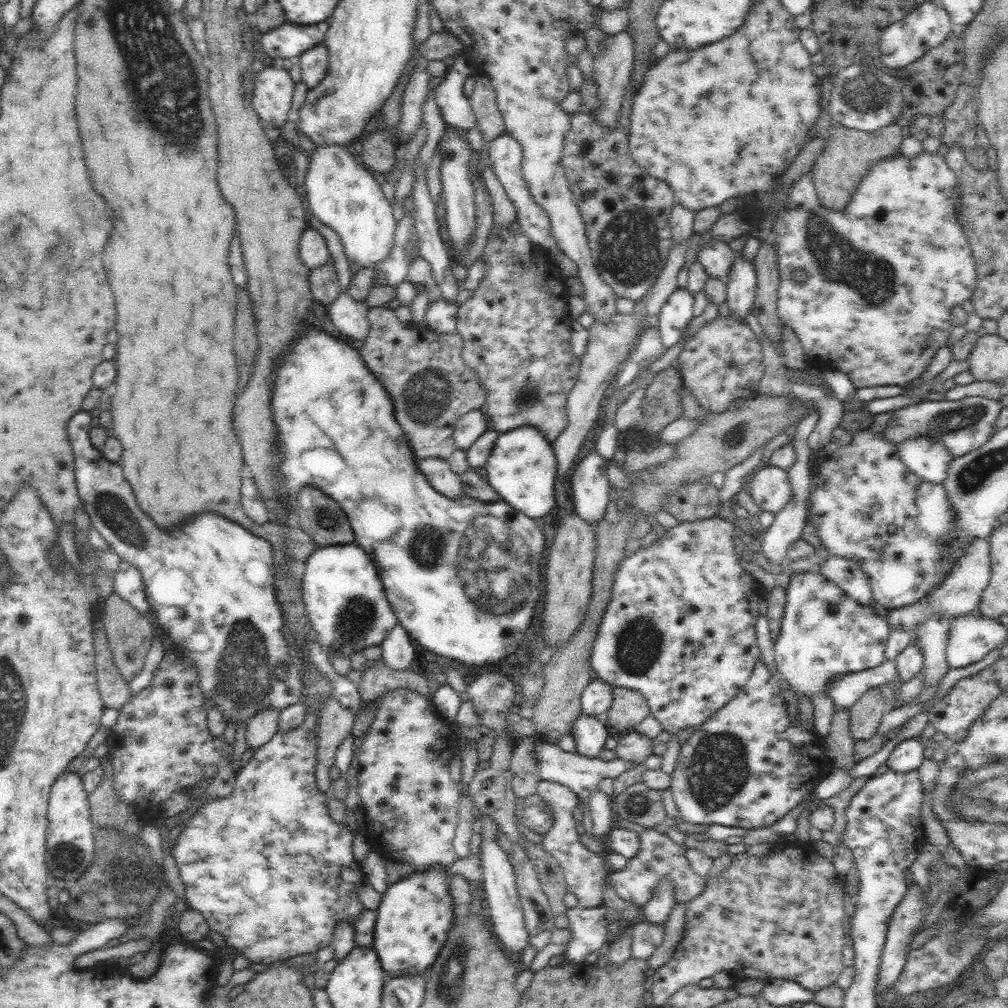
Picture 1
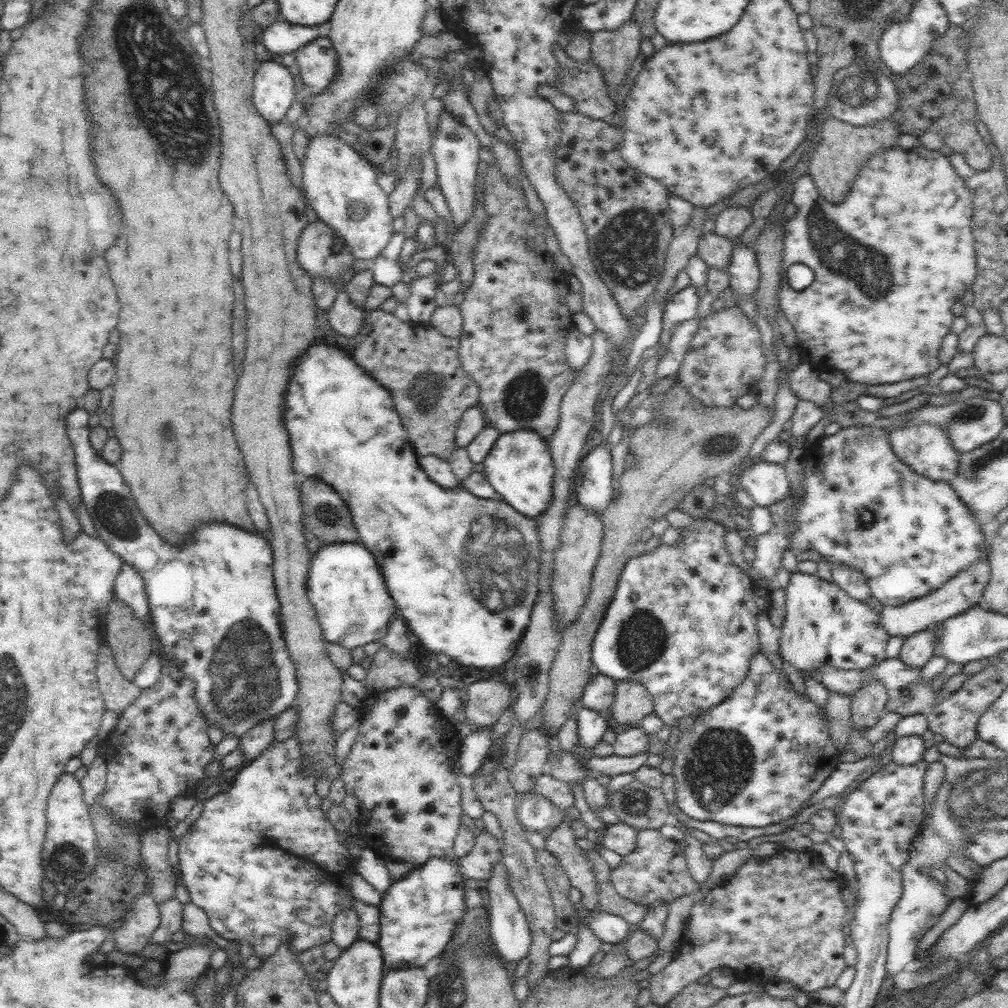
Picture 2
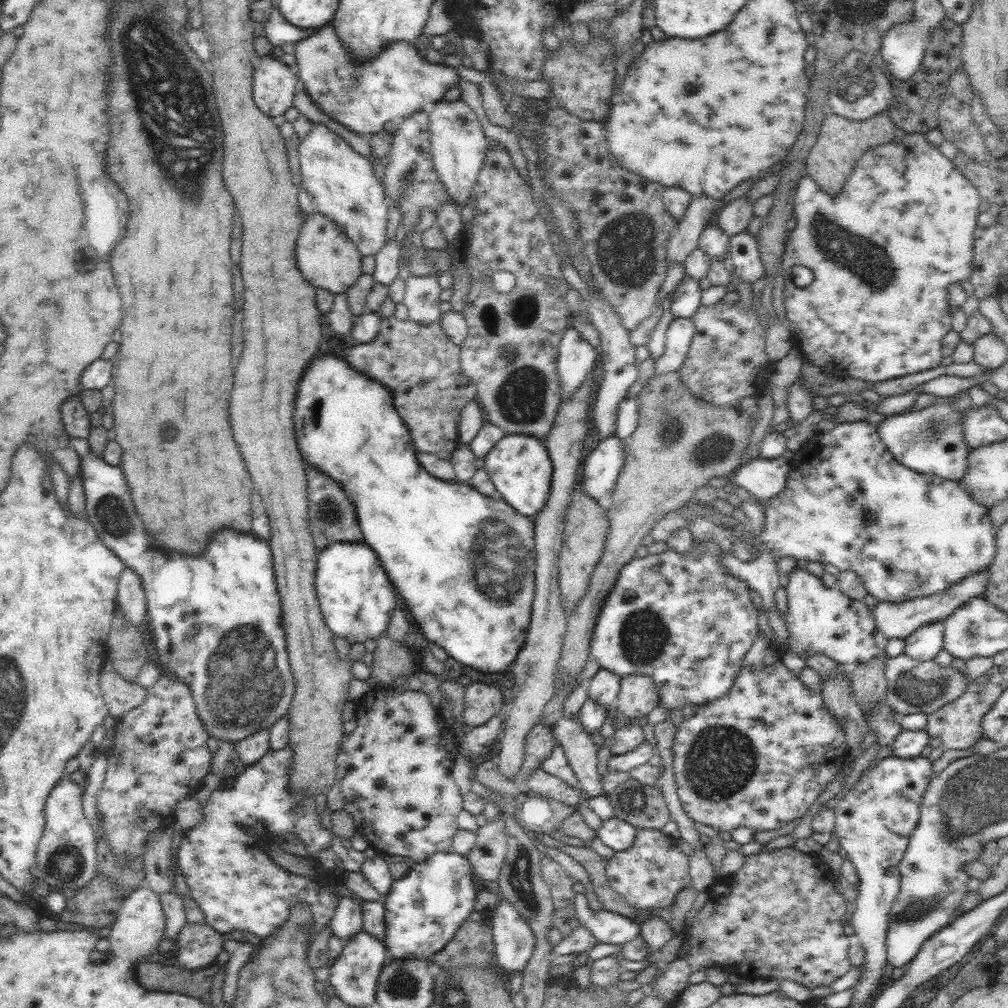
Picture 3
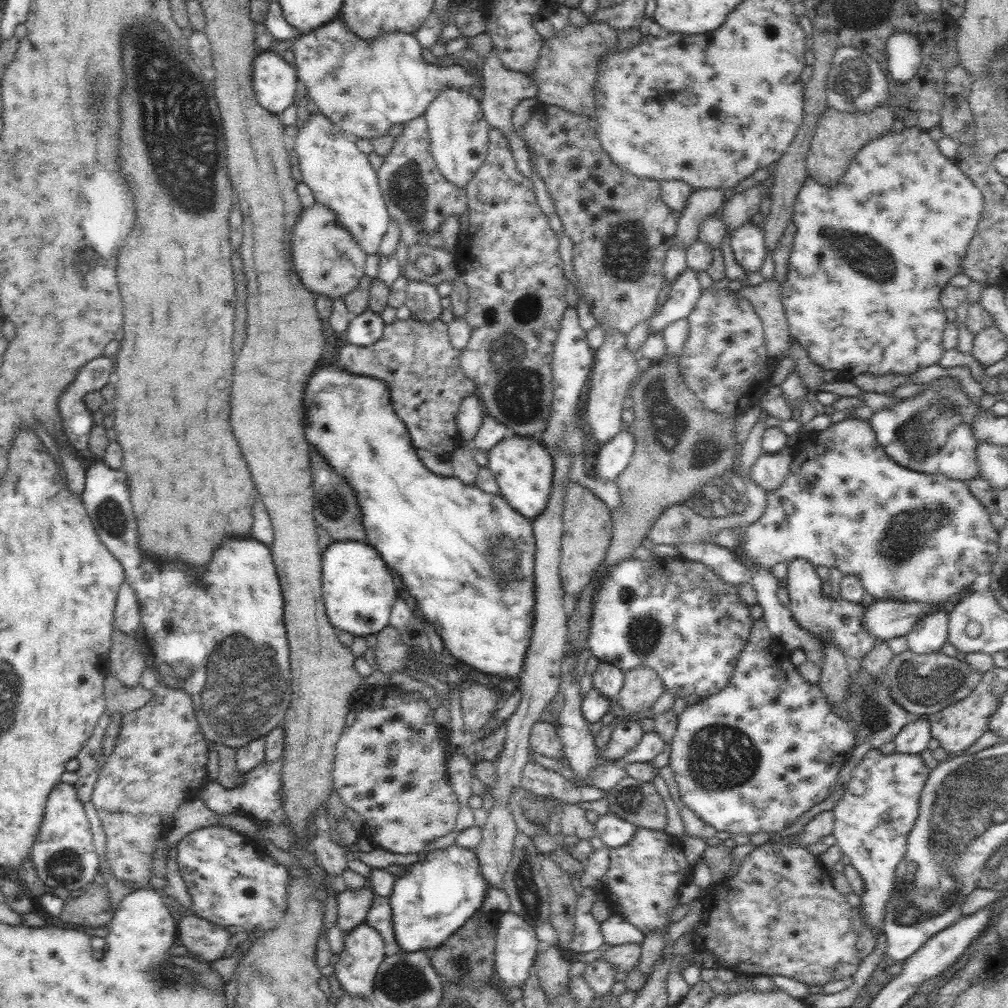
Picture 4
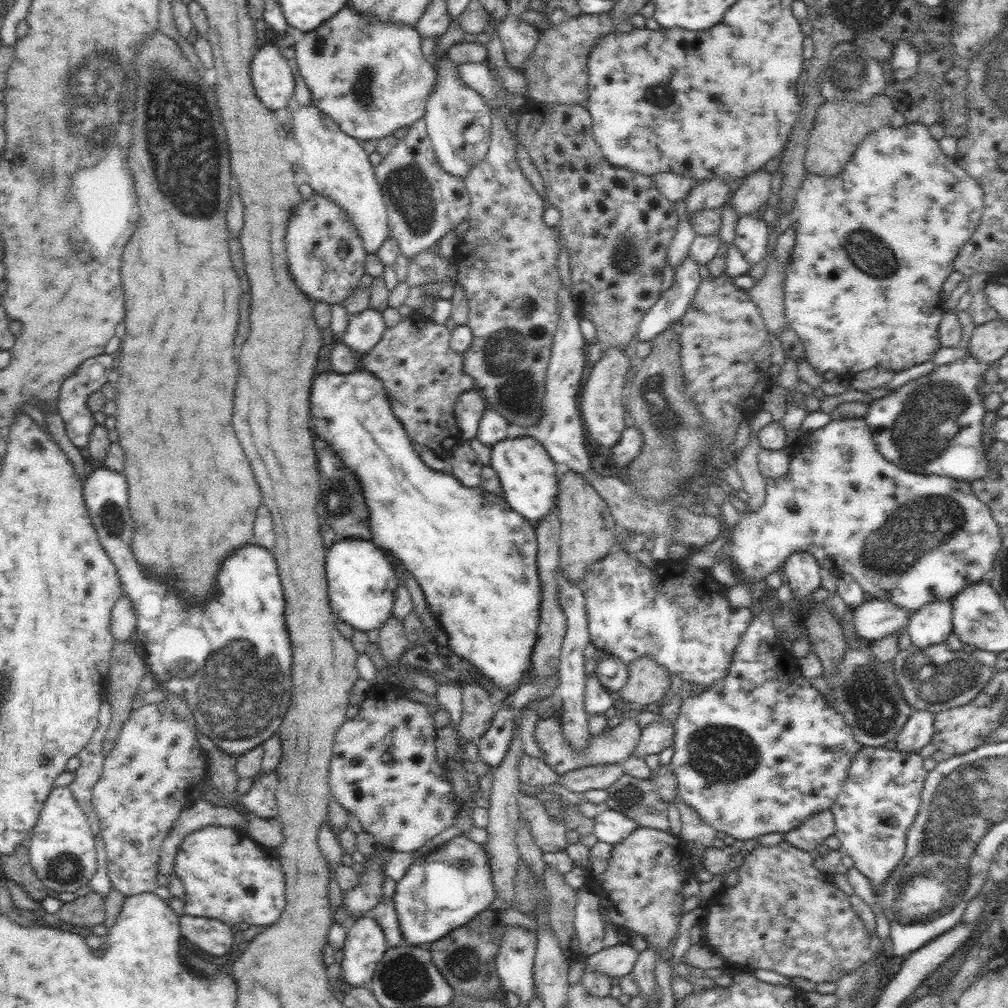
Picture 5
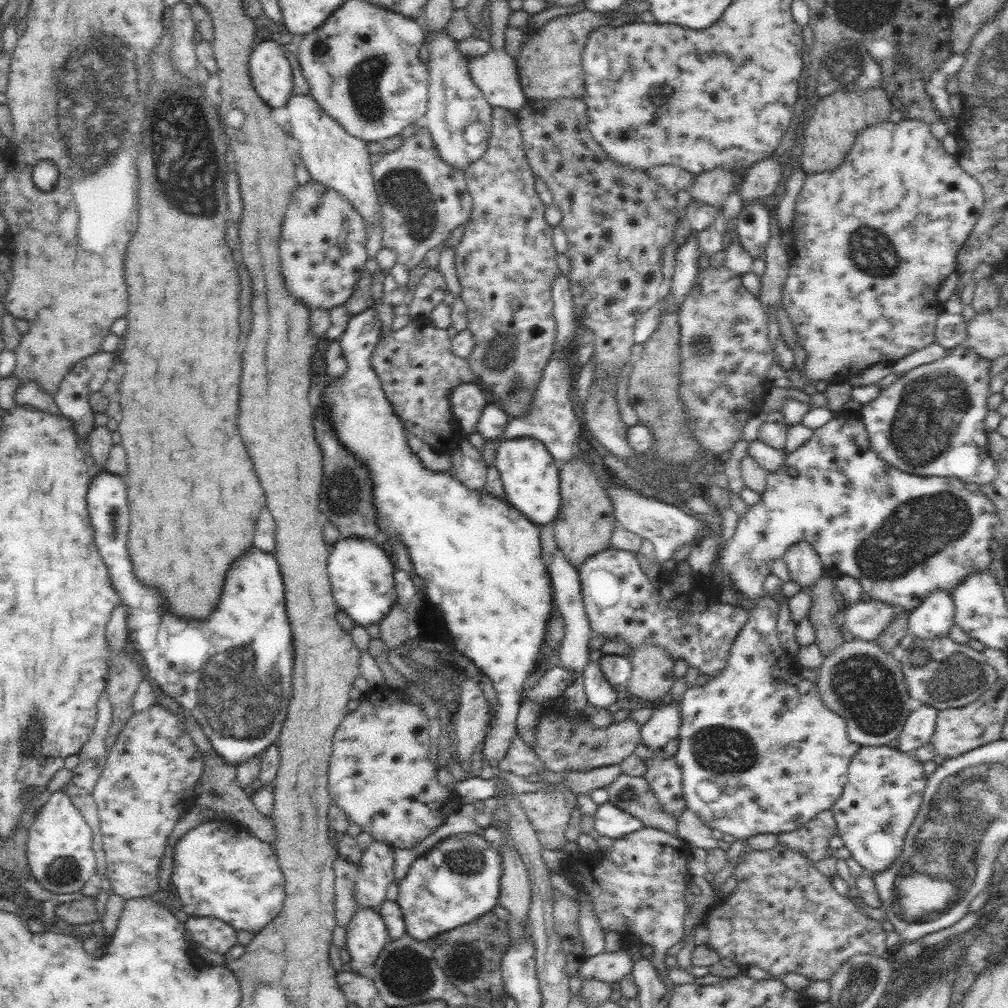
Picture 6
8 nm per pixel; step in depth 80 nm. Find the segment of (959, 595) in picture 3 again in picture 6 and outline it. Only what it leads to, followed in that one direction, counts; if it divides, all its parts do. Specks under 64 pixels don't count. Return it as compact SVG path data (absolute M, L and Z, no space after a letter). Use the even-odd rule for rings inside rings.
M872 599L848 606L843 613L849 634L868 641L877 640L896 617L892 605Z

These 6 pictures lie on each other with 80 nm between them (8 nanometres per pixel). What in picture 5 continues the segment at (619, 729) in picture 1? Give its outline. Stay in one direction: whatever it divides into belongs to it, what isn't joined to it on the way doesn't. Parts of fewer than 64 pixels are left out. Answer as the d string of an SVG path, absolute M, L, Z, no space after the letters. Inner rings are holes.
M650 655L630 663L628 673L628 682L620 693L623 700L632 706L648 706L652 702L661 701L670 688L670 675Z

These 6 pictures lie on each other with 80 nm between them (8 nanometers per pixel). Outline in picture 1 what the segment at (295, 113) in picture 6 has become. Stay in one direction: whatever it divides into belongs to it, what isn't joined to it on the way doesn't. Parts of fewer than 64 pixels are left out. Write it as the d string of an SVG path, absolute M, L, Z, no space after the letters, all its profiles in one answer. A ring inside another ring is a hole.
M342 145L311 147L308 155L309 167L301 191L306 207L312 210L312 214L322 224L329 226L338 234L349 263L356 263L362 268L372 267L376 270L376 265L386 260L392 251L397 222L392 215L392 203L386 199L380 184L372 176L371 165L365 159L354 157L348 152L348 146Z

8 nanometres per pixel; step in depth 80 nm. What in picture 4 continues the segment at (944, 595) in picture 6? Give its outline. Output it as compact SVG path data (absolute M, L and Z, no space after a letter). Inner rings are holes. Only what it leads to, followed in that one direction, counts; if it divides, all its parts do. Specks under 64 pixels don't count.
M938 609L916 620L914 627L906 635L908 649L916 654L940 652L948 642L948 613L947 609Z

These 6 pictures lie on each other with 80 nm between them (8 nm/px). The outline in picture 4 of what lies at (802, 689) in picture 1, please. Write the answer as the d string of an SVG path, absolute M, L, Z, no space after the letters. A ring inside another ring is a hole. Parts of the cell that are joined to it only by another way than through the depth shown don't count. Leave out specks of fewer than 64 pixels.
M796 558L788 562L787 570L787 591L789 593L789 610L792 612L794 621L812 633L814 637L830 639L844 656L853 656L859 660L863 659L870 651L876 647L876 636L872 636L864 628L864 610L865 604L854 604L842 598L832 600L831 597L822 594L822 580L818 577L816 569L809 560L805 558Z

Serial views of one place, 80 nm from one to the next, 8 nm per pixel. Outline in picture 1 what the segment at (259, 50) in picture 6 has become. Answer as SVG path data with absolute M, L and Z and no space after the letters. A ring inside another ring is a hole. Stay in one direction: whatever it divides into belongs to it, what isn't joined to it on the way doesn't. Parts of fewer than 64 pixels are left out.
M275 63L255 75L253 107L265 126L280 129L291 119L295 82L290 71Z

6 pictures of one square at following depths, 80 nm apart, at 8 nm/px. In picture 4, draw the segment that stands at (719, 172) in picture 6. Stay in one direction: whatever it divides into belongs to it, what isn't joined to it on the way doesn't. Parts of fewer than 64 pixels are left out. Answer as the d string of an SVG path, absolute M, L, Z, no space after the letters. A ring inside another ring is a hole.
M699 189L692 190L685 209L681 212L675 234L675 242L679 242L684 249L690 249L690 245L697 240L699 226L702 221L726 202L722 190Z

